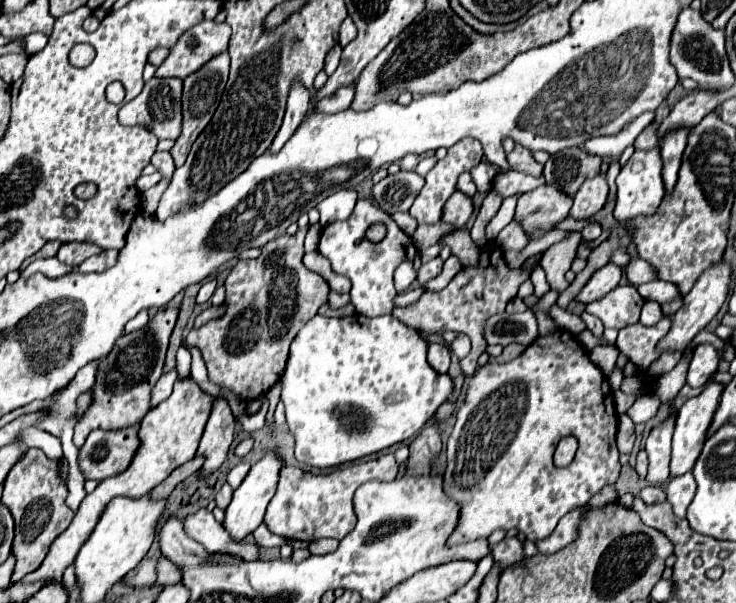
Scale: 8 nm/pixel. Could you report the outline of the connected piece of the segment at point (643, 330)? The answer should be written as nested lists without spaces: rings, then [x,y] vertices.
[[[663,318],[655,326],[643,326],[641,322],[637,322],[637,324],[631,324],[623,330],[619,330],[619,338],[615,344],[629,360],[633,360],[639,366],[639,370],[643,374],[649,368],[649,364],[655,358],[659,358],[655,344],[669,332],[669,326],[671,326],[671,320],[667,320],[667,318]]]

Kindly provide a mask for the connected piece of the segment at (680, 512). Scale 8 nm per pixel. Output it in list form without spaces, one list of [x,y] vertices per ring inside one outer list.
[[[687,472],[683,476],[675,476],[669,480],[669,484],[665,486],[665,492],[667,492],[667,502],[671,502],[673,506],[673,512],[679,516],[679,518],[685,518],[685,512],[689,508],[689,504],[693,502],[693,496],[695,496],[695,480],[693,480],[693,474]]]

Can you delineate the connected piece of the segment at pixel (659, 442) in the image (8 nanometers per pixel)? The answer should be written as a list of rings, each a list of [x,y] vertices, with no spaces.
[[[677,414],[667,416],[661,424],[657,424],[645,440],[645,450],[649,454],[649,484],[663,484],[669,478],[669,456],[671,456],[671,438],[673,424]]]

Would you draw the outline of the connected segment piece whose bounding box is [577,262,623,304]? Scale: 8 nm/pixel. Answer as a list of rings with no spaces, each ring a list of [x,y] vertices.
[[[609,262],[607,266],[603,266],[601,270],[597,270],[597,272],[591,276],[591,280],[589,280],[589,282],[585,284],[585,288],[579,292],[577,300],[589,304],[589,302],[593,302],[593,300],[597,300],[597,298],[603,298],[607,292],[611,292],[611,290],[619,284],[621,276],[623,276],[623,268],[619,268],[617,264]]]

